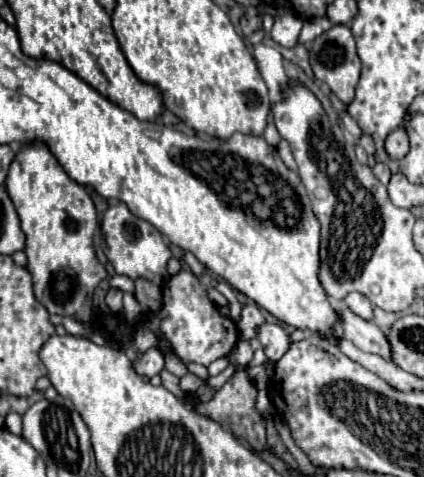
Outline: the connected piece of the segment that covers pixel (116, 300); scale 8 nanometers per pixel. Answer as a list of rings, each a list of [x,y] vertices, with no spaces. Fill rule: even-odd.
[[[110,288],[108,294],[106,294],[106,304],[110,306],[112,312],[122,312],[122,292],[116,290],[116,288]]]

